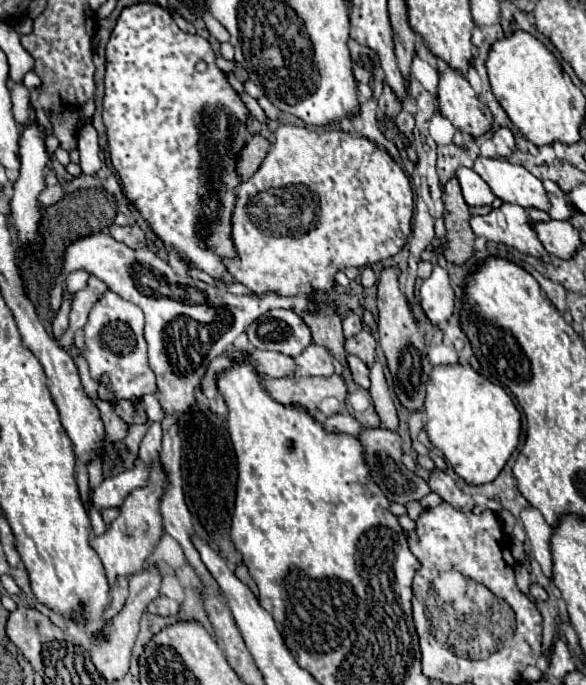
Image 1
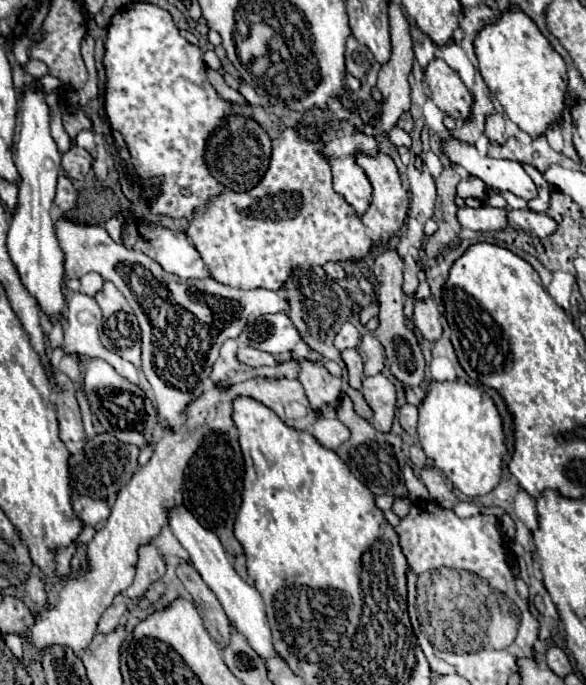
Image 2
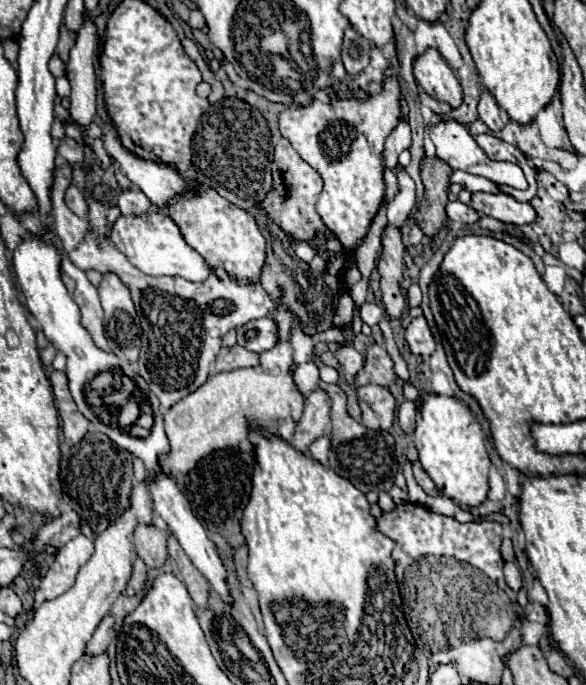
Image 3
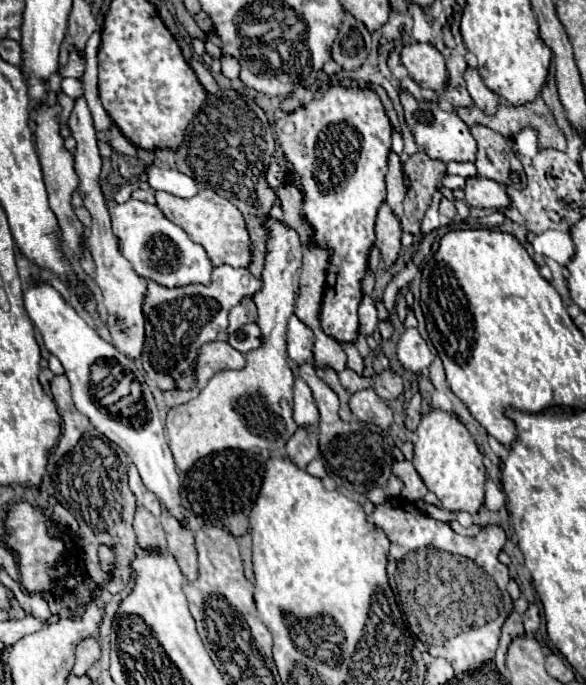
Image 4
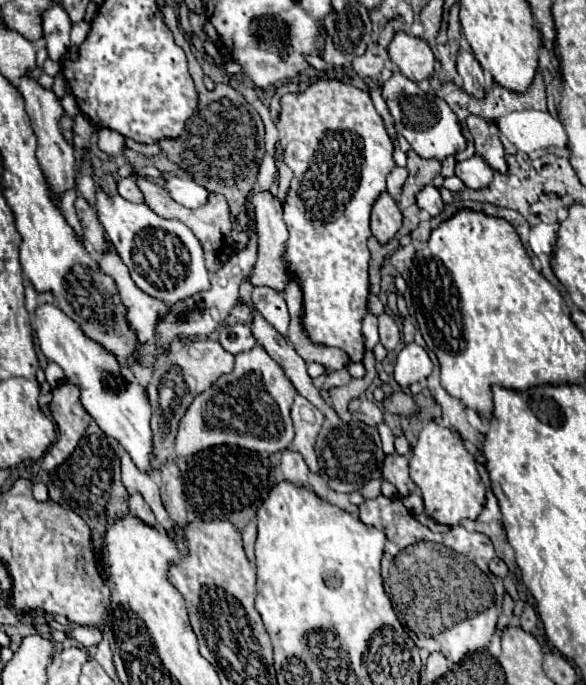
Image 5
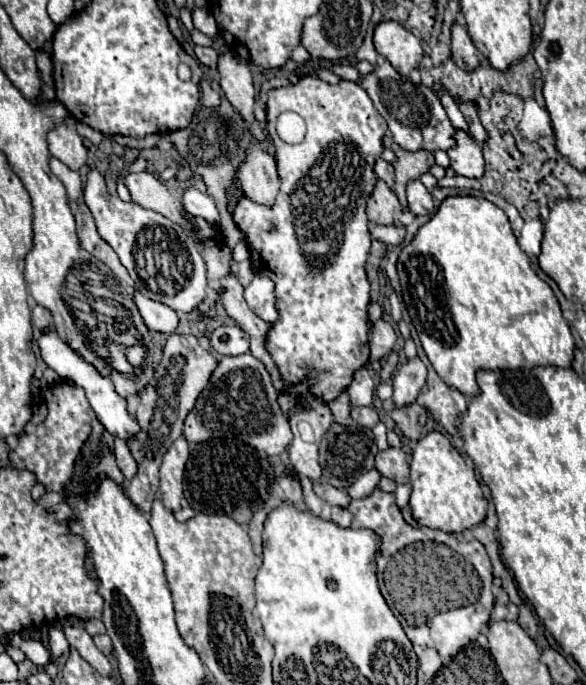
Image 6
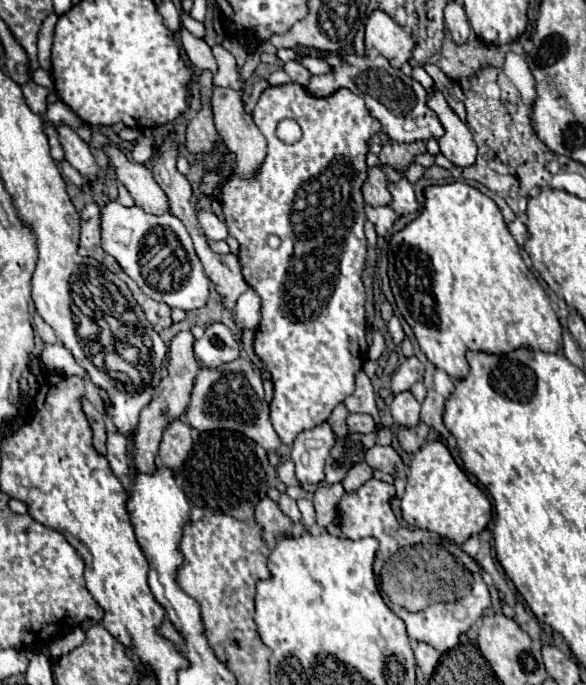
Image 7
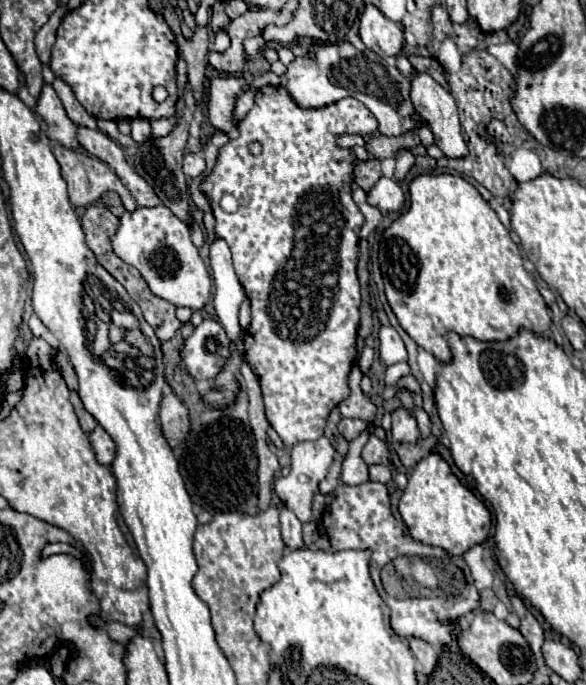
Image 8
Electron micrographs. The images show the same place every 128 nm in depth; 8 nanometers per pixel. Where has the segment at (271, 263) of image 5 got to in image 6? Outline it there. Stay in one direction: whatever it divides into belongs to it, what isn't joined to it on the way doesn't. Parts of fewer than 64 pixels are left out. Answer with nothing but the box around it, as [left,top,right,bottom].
[238,138,280,206]

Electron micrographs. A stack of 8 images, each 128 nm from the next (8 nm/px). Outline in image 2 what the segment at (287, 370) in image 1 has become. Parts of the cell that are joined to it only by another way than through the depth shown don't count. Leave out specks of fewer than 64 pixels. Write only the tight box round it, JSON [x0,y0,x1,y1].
[238,346,278,368]

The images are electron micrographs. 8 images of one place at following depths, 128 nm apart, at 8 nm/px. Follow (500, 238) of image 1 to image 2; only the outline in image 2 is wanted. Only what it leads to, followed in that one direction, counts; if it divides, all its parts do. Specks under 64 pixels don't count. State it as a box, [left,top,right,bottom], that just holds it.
[458,208,506,230]

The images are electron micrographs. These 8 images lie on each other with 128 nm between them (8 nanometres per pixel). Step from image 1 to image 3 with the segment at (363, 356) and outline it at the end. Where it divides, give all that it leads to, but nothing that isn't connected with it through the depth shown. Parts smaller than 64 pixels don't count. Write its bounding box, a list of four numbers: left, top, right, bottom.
[364,344,398,386]

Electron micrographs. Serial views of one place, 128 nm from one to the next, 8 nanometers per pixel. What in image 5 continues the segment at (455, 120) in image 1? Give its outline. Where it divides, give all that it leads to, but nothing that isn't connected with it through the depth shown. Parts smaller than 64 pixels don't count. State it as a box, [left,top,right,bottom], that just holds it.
[388,32,436,82]

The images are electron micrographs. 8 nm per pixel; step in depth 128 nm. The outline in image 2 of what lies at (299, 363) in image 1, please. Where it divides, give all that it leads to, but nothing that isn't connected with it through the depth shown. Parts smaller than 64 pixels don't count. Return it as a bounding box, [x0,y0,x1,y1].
[298,362,340,412]

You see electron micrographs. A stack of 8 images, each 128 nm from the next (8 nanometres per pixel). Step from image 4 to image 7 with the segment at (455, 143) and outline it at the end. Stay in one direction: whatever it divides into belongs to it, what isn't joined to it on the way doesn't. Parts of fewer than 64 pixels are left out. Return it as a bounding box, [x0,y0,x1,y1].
[306,56,444,142]

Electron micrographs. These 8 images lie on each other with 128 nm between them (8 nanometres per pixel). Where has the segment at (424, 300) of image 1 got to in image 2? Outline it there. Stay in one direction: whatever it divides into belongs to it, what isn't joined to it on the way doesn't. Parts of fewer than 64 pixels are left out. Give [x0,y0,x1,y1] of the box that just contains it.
[412,300,442,342]

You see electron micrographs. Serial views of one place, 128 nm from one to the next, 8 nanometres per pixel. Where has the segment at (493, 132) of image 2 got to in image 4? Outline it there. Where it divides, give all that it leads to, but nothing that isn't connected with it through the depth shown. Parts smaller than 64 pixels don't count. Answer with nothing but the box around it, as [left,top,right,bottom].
[464,66,498,112]

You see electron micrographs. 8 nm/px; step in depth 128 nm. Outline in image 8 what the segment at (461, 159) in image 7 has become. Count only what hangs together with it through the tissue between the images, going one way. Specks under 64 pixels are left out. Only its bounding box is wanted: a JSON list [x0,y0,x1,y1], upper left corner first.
[410,72,468,158]

